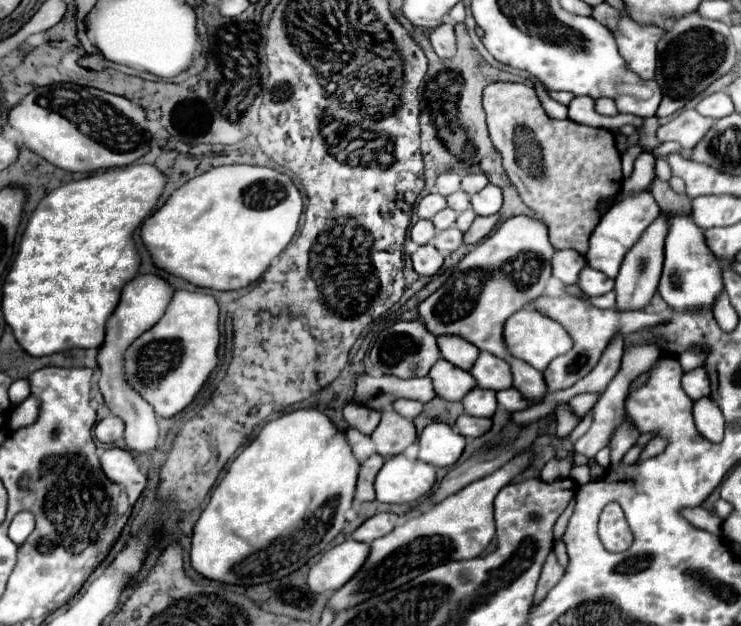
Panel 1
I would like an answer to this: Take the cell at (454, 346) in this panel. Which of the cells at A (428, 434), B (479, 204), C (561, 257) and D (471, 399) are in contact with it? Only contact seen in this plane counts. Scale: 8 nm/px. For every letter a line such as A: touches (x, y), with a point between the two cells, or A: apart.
A: apart
B: apart
C: apart
D: apart

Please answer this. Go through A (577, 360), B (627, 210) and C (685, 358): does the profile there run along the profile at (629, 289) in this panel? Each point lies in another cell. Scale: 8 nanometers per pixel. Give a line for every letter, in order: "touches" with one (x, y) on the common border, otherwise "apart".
A: touches (629, 309)
B: touches (636, 242)
C: apart

